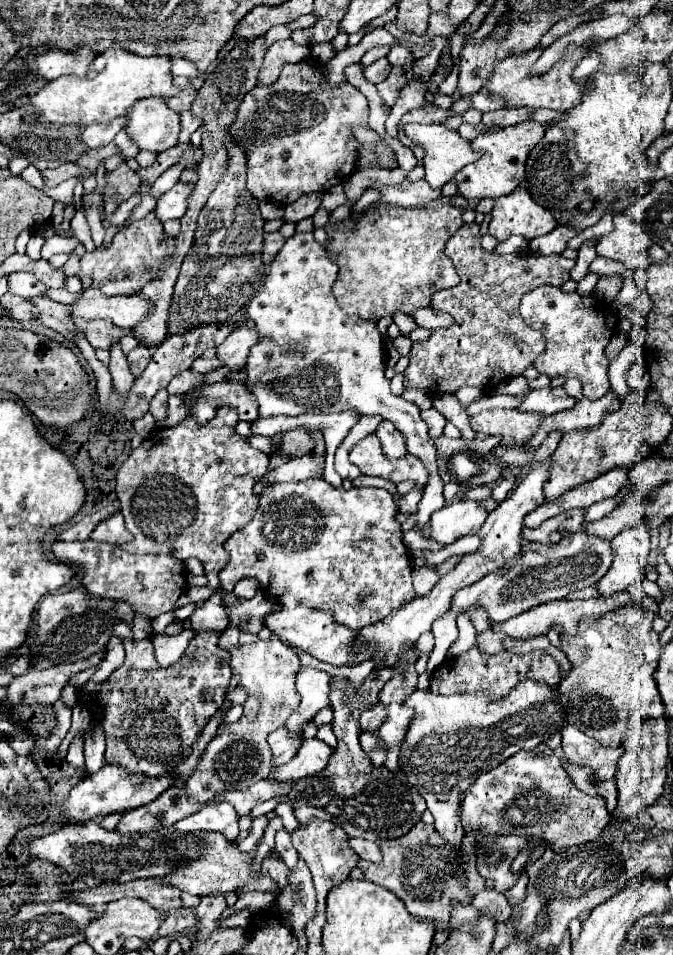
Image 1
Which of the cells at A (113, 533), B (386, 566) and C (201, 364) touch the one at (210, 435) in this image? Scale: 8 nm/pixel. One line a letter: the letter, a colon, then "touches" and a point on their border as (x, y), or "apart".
A: touches (126, 529)
B: touches (229, 537)
C: apart

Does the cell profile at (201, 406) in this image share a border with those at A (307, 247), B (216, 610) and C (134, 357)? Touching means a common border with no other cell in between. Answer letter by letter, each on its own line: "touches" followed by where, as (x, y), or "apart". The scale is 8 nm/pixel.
A: touches (253, 397)
B: apart
C: apart

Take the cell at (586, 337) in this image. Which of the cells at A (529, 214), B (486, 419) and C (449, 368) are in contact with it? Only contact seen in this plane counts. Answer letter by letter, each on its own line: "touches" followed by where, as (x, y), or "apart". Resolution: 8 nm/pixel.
A: apart
B: apart
C: touches (528, 323)

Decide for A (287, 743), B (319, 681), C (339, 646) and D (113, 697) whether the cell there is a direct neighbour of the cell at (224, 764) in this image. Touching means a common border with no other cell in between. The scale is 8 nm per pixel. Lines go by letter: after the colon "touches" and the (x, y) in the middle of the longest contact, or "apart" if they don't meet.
A: touches (270, 746)
B: touches (297, 694)
C: touches (282, 640)
D: touches (229, 662)

